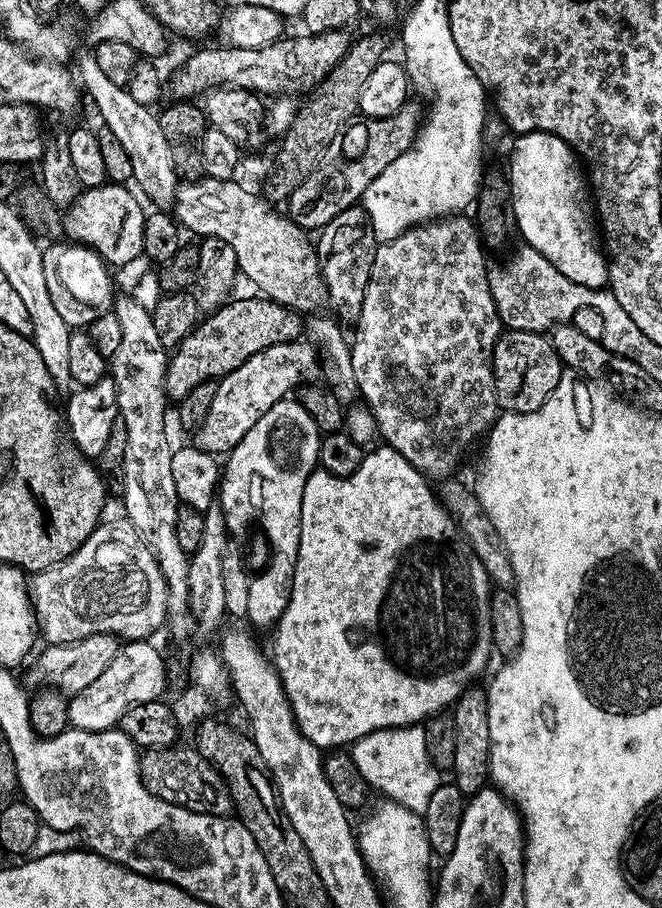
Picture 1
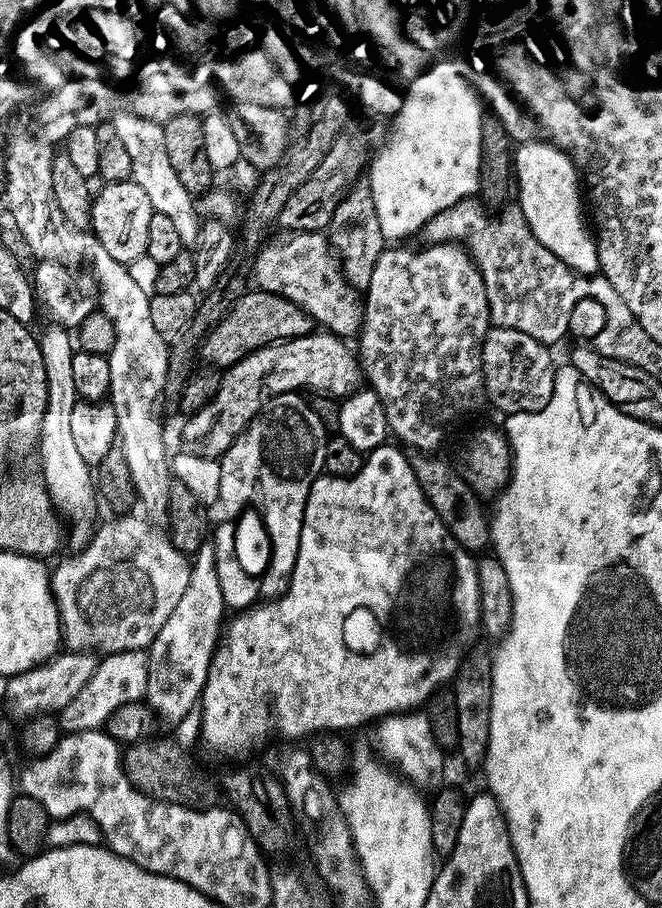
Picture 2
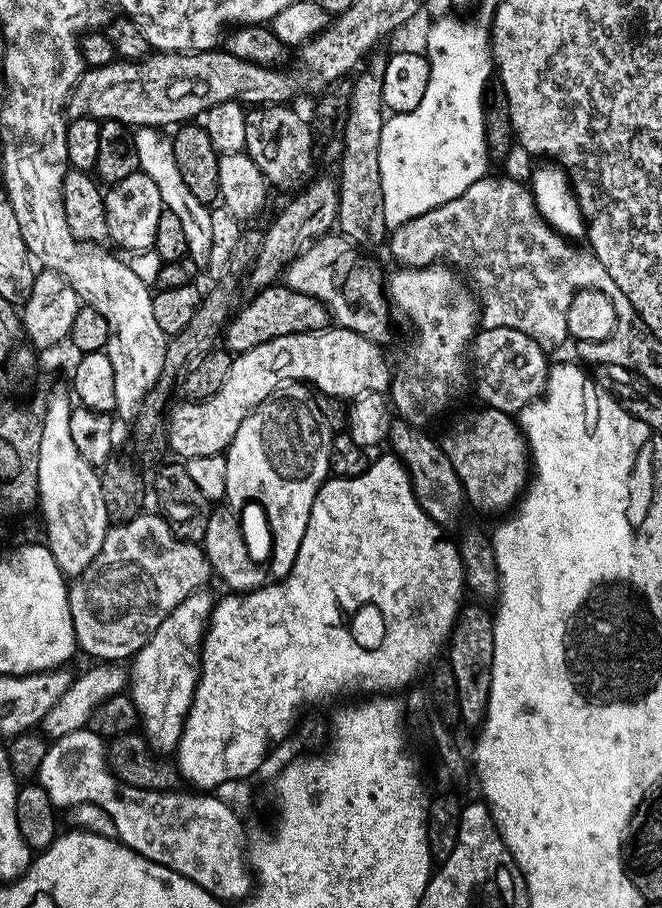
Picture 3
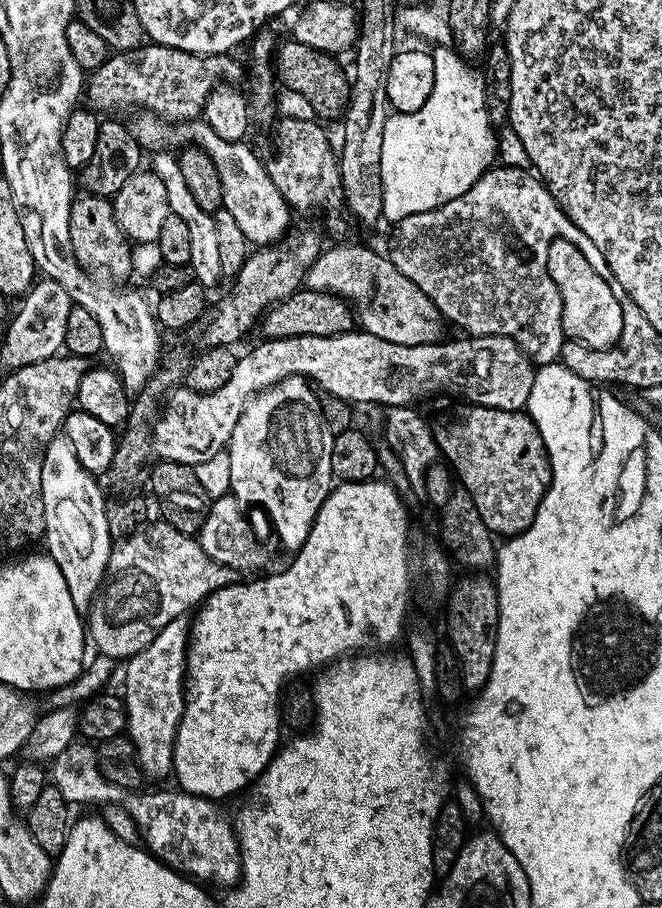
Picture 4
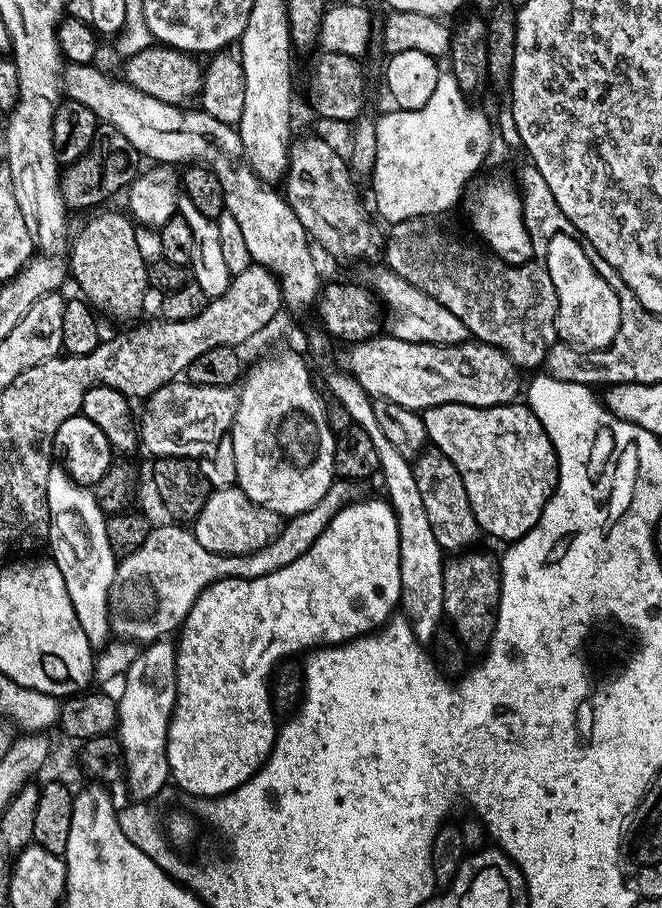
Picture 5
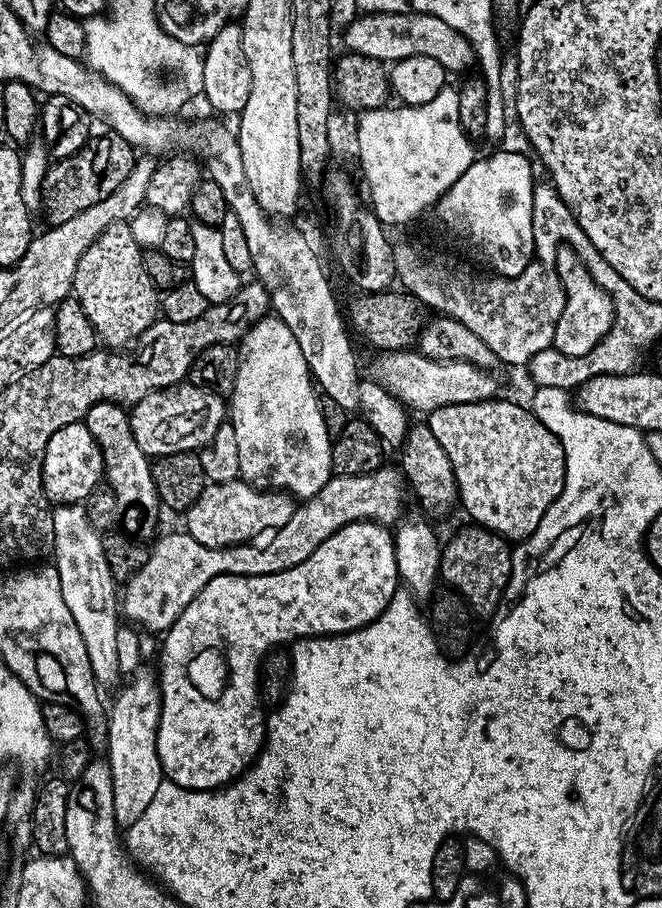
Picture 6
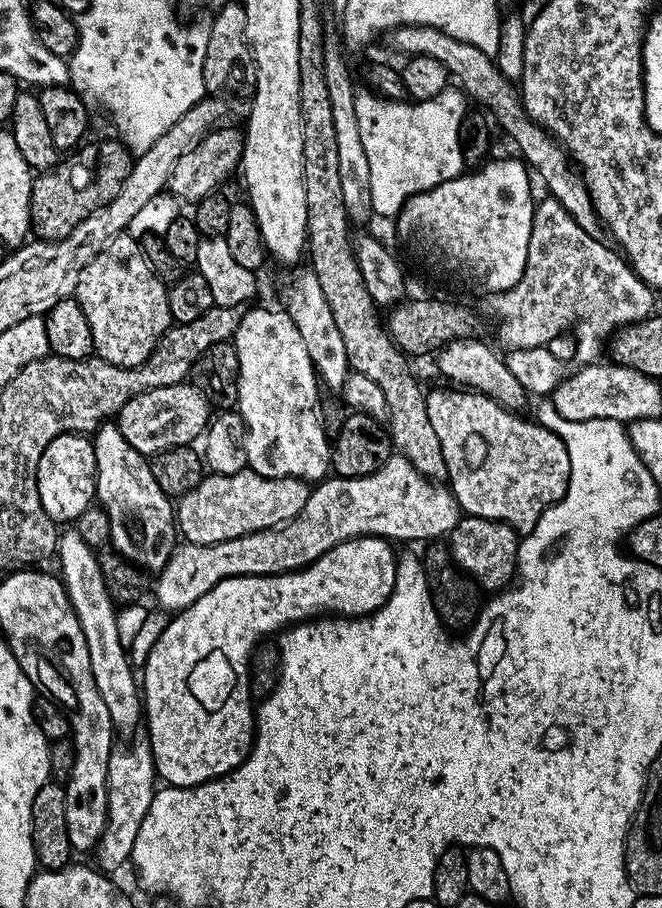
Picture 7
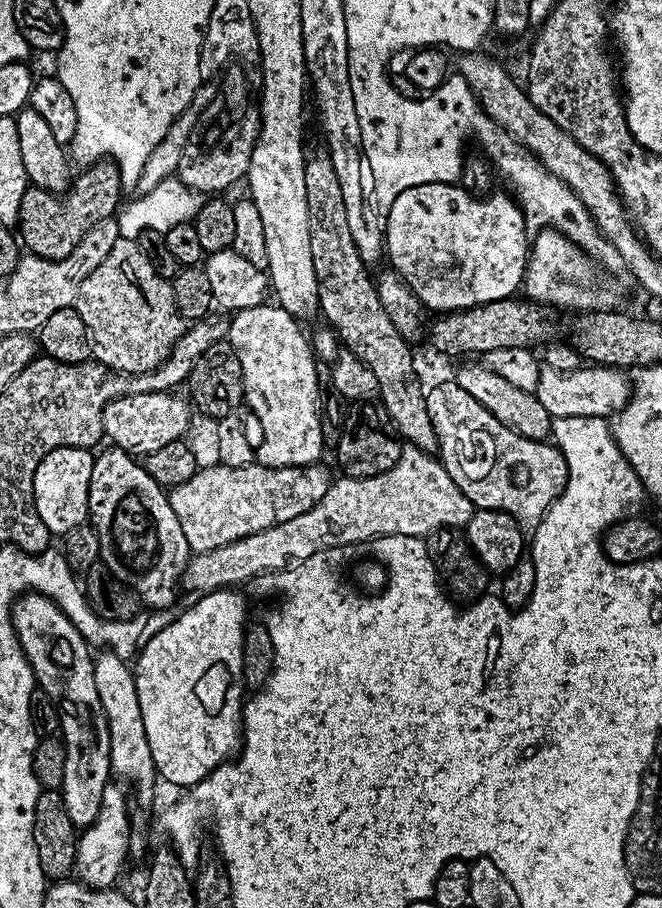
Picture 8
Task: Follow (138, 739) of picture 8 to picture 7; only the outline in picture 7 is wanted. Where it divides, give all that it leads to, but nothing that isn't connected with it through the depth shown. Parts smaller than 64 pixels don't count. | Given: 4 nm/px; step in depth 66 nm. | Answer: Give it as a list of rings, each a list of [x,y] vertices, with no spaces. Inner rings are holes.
[[[64,530],[58,536],[59,575],[62,577],[64,589],[76,611],[78,622],[82,626],[82,634],[86,638],[86,646],[90,650],[90,670],[94,670],[94,686],[98,686],[98,694],[102,694],[102,702],[106,702],[106,710],[110,710],[110,718],[117,729],[128,732],[142,720],[142,692],[138,687],[138,676],[132,673],[132,664],[128,661],[129,649],[118,638],[116,625],[117,605],[106,594],[106,584],[102,582],[99,555],[74,530]]]

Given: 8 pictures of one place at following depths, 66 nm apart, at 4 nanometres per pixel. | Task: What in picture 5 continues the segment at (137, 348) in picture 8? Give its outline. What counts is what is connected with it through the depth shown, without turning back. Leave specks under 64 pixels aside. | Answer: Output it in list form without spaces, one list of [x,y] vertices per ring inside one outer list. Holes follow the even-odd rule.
[[[123,211],[99,212],[92,214],[97,216],[90,217],[71,241],[72,257],[66,260],[71,279],[76,279],[79,295],[93,309],[108,307],[116,316],[136,316],[144,304],[144,291],[150,288],[148,264],[138,251],[137,225]]]

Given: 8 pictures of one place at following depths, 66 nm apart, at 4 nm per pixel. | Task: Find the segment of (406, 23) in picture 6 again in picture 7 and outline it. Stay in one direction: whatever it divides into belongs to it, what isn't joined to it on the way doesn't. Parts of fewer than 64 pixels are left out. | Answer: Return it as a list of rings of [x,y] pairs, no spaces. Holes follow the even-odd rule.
[[[408,25],[406,27],[398,27],[389,33],[388,39],[391,44],[398,50],[404,52],[406,56],[428,56],[438,59],[449,70],[449,75],[459,84],[464,94],[472,101],[476,100],[477,105],[483,106],[491,117],[497,120],[499,126],[504,130],[505,134],[518,146],[519,155],[524,162],[540,176],[541,180],[546,184],[547,193],[557,199],[559,204],[572,216],[578,226],[585,230],[586,233],[594,238],[601,239],[604,234],[604,227],[599,220],[596,212],[596,207],[593,206],[592,196],[589,194],[588,187],[585,185],[584,177],[579,171],[568,167],[570,158],[564,148],[555,140],[551,133],[545,131],[544,128],[538,126],[524,112],[524,103],[520,99],[519,89],[512,83],[506,80],[505,76],[500,72],[499,68],[494,64],[495,59],[482,52],[478,47],[470,46],[469,43],[458,42],[457,39],[450,38],[449,35],[442,34],[440,30],[435,30],[434,27],[418,27],[416,25]]]

